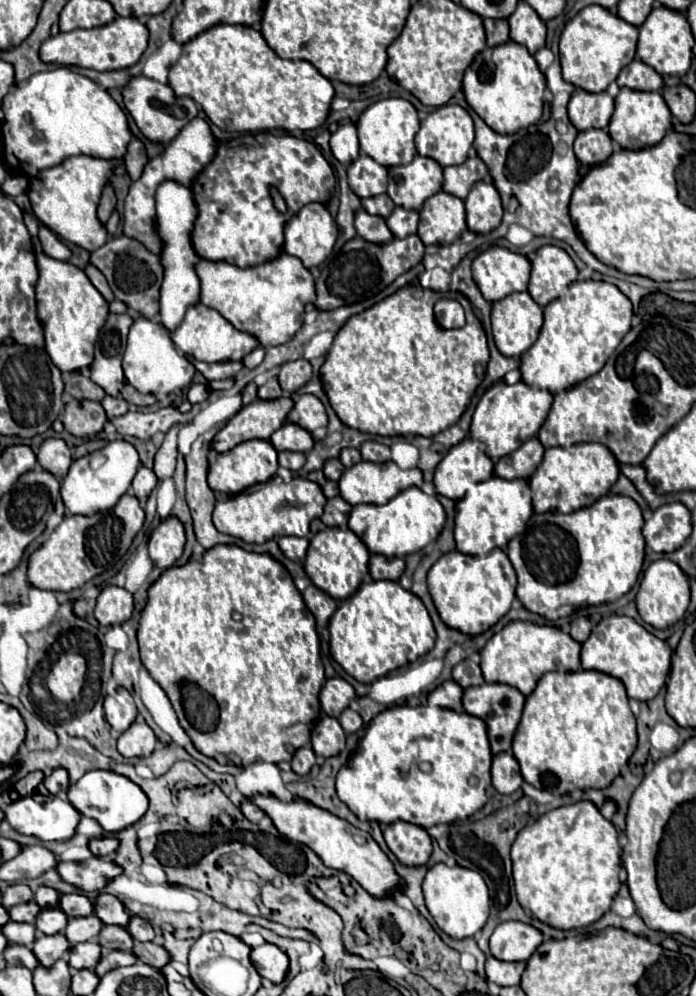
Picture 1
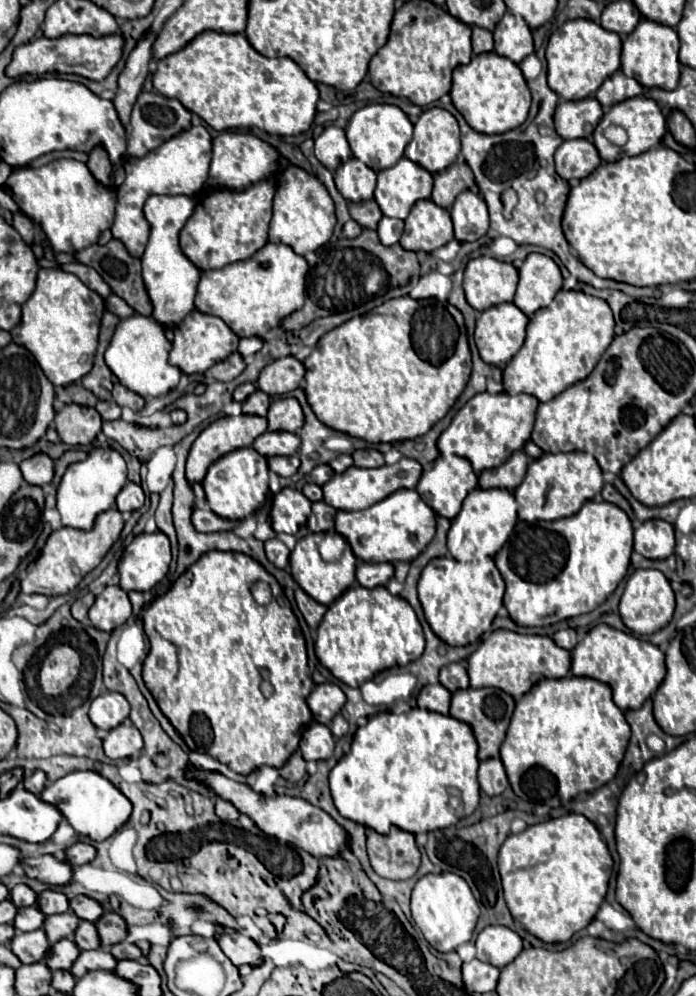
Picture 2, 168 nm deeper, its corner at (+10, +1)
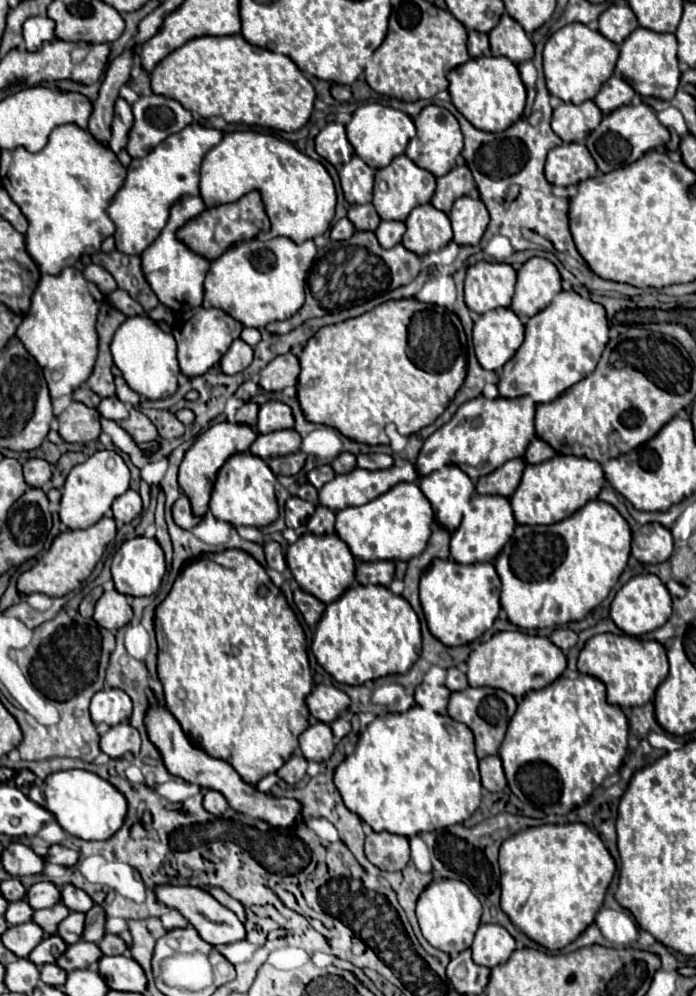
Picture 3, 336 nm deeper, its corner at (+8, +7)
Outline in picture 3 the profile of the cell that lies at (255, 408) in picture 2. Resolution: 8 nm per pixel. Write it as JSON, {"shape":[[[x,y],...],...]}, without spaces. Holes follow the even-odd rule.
{"shape":[[[245,403],[245,405],[237,411],[237,423],[255,427],[255,423],[257,423],[257,411],[259,411],[259,407],[257,407],[255,403]]]}

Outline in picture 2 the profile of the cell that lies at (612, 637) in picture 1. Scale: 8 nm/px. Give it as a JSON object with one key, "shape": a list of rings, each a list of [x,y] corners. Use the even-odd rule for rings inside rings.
{"shape":[[[599,623],[573,649],[571,673],[607,683],[613,689],[613,701],[619,709],[639,709],[665,677],[665,653],[645,639]]]}

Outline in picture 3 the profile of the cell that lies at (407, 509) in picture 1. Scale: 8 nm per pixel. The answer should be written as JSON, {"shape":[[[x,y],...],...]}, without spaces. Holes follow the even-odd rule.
{"shape":[[[397,483],[397,487],[391,487],[387,493],[361,507],[347,507],[337,511],[335,533],[349,545],[351,553],[361,561],[409,561],[413,555],[419,555],[425,549],[431,535],[433,517],[435,513],[431,509],[431,503],[417,487],[417,483]]]}

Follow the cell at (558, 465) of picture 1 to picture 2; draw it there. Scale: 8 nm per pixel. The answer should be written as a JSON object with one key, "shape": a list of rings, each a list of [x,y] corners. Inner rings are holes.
{"shape":[[[583,451],[571,453],[543,453],[539,459],[531,459],[527,477],[513,491],[517,499],[517,513],[523,521],[553,521],[575,515],[581,505],[593,499],[603,489],[603,471],[595,457]]]}

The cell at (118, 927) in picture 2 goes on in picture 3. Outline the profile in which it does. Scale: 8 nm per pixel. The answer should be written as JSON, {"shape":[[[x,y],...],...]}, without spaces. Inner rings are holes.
{"shape":[[[93,905],[85,913],[85,931],[83,931],[83,941],[89,943],[99,943],[105,935],[105,911],[101,905]]]}

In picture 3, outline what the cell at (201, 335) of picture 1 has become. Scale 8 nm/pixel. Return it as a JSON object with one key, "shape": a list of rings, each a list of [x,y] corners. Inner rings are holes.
{"shape":[[[195,307],[185,311],[173,325],[173,337],[177,341],[177,361],[181,373],[189,379],[205,375],[215,363],[219,363],[219,359],[225,355],[229,345],[241,335],[241,329],[243,325],[221,309]]]}

